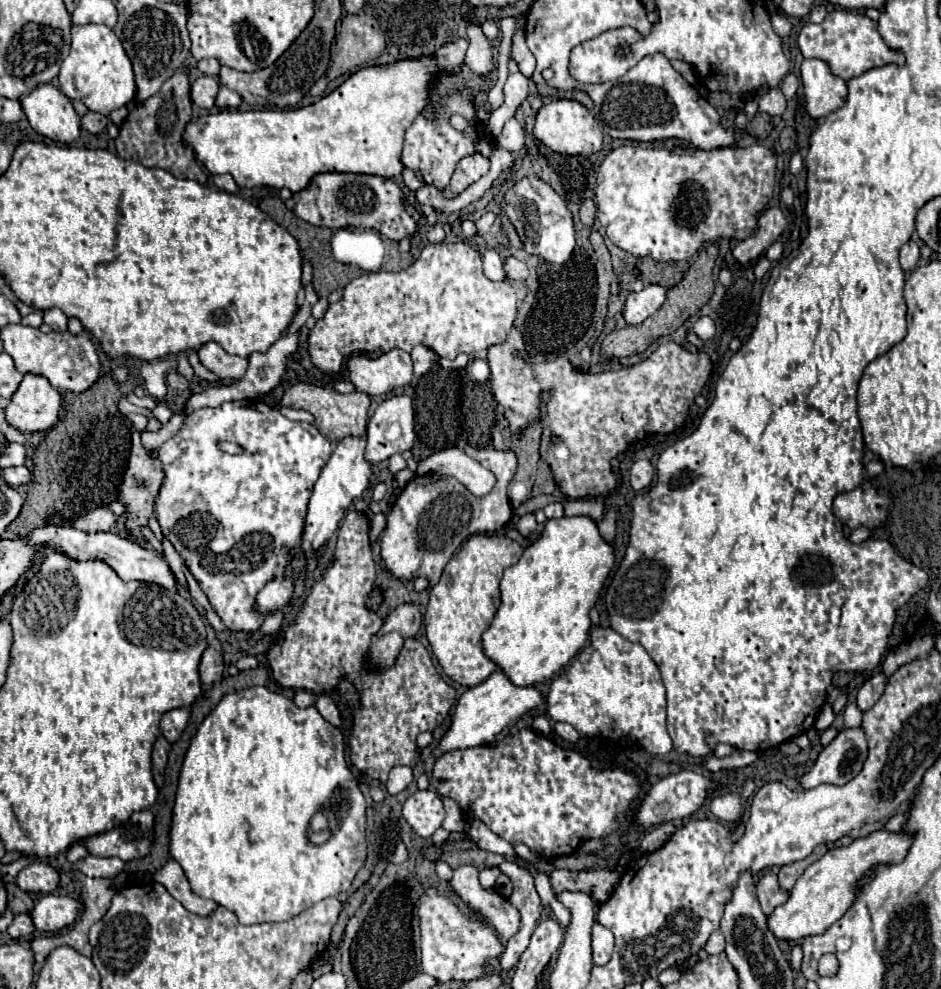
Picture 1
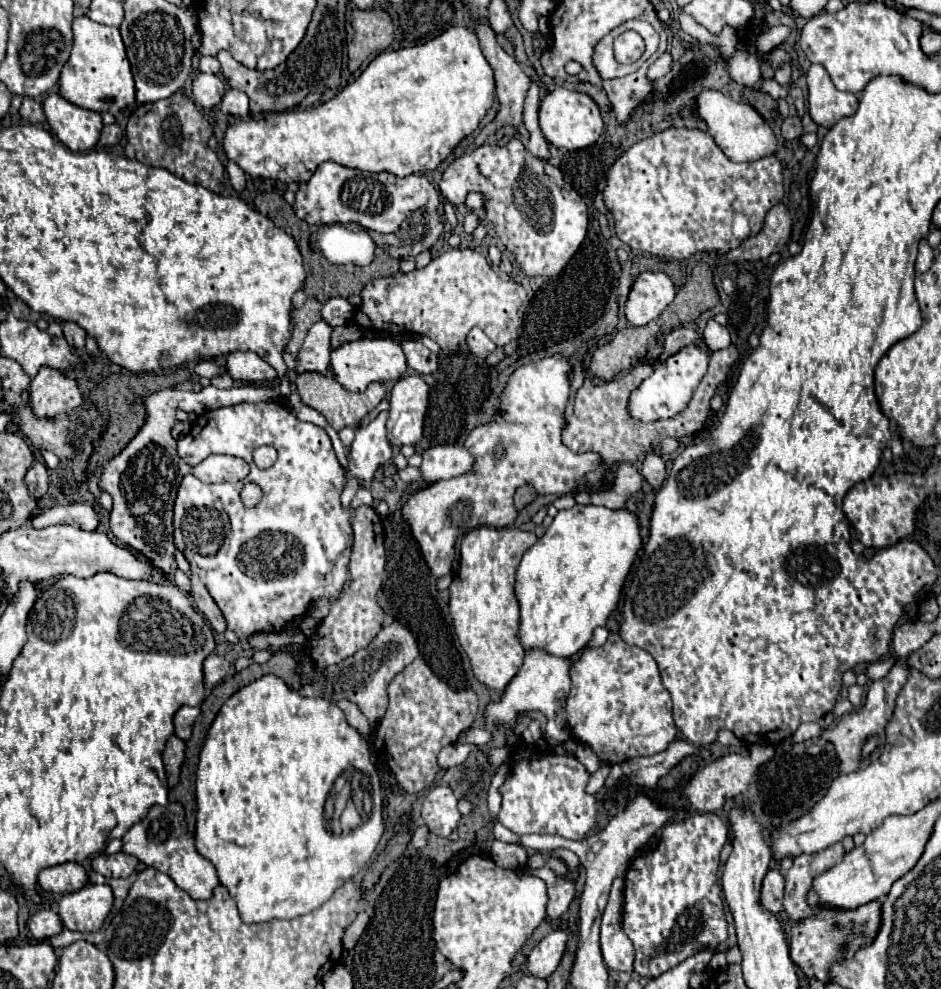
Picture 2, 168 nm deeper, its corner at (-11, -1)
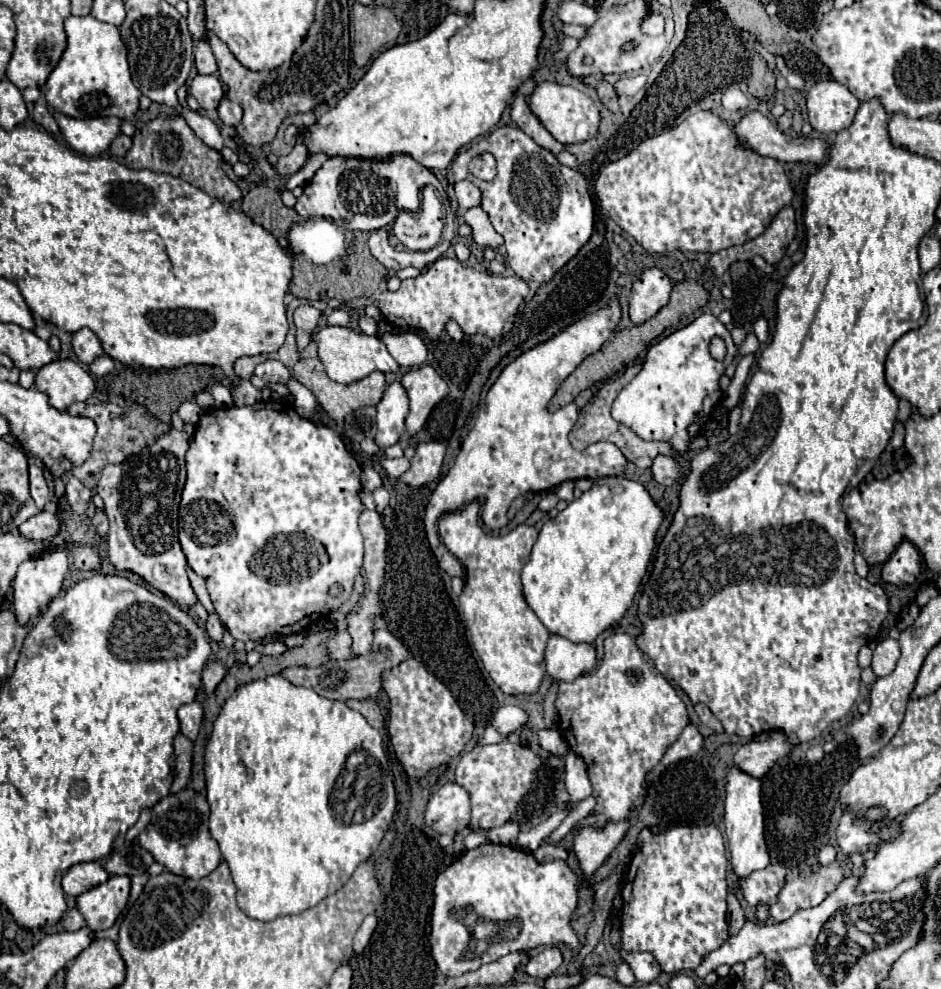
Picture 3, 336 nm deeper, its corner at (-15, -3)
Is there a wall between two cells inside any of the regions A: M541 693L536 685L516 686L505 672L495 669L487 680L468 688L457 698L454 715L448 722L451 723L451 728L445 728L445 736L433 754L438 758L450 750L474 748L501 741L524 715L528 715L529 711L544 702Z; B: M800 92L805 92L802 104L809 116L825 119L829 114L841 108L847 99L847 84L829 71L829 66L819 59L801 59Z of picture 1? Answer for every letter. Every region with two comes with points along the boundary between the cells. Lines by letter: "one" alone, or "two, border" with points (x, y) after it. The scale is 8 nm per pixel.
A: one
B: one

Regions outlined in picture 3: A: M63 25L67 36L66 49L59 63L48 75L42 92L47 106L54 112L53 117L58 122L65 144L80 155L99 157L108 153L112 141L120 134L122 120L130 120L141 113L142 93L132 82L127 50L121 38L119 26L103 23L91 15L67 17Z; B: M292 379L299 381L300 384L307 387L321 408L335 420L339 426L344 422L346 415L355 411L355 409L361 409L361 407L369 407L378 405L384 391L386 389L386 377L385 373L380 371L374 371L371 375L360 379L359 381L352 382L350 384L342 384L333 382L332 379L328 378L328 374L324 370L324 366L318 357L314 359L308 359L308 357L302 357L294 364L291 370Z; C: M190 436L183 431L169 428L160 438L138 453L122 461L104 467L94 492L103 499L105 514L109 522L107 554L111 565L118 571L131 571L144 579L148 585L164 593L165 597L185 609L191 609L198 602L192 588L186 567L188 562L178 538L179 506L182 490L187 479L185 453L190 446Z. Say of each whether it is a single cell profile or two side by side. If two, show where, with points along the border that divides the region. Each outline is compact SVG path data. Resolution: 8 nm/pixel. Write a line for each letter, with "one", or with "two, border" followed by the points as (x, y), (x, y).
A: two, border (54, 113), (56, 111), (61, 112), (73, 118), (115, 115), (121, 120)
B: one
C: one

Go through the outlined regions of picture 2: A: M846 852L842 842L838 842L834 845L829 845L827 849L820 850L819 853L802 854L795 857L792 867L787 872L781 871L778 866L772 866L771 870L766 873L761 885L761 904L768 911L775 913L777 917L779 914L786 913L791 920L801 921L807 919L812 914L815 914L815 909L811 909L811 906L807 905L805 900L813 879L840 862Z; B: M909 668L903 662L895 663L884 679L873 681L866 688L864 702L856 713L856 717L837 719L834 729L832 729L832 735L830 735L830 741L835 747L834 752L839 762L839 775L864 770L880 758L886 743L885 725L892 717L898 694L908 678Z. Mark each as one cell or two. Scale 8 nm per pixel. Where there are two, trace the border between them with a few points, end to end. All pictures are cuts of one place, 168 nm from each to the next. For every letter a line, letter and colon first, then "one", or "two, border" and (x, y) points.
A: two, border (784, 872), (782, 904), (785, 912)
B: one

